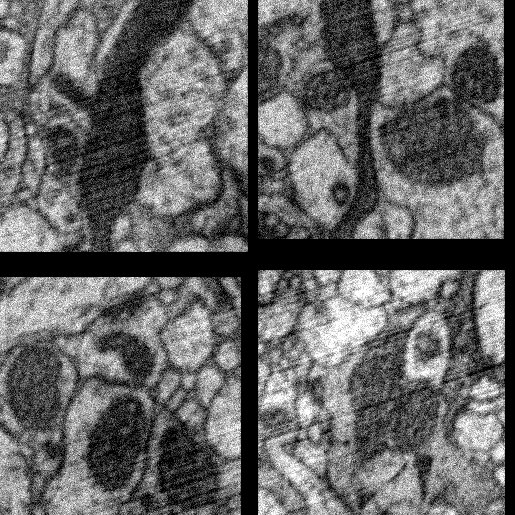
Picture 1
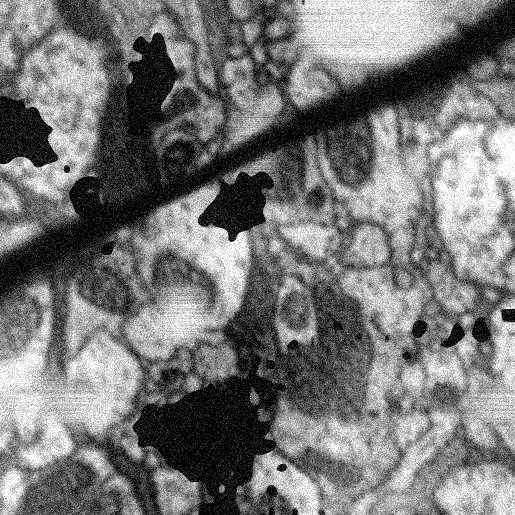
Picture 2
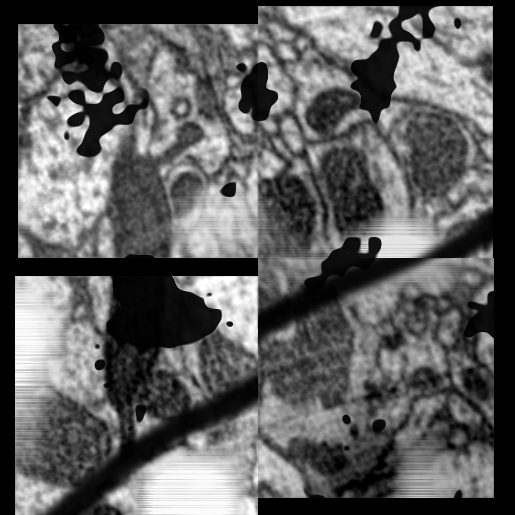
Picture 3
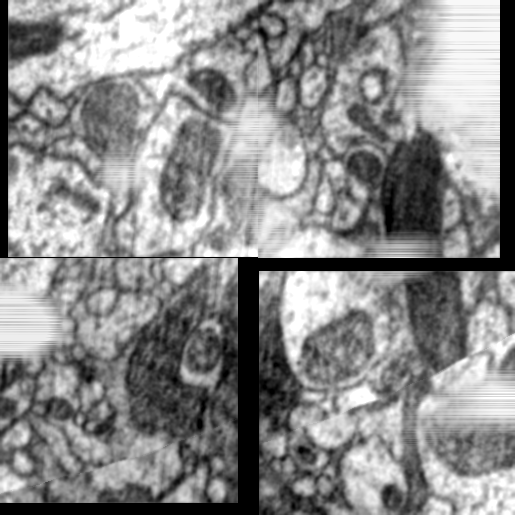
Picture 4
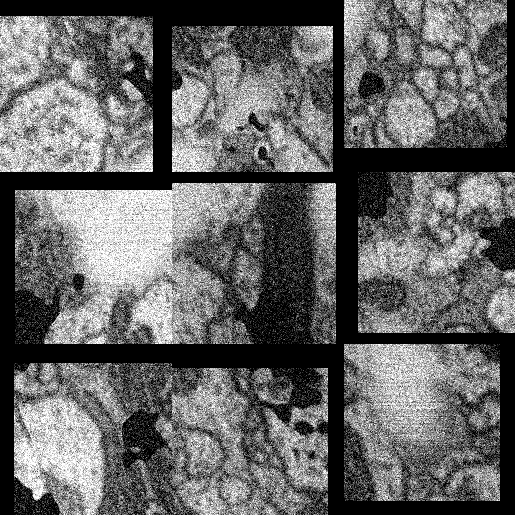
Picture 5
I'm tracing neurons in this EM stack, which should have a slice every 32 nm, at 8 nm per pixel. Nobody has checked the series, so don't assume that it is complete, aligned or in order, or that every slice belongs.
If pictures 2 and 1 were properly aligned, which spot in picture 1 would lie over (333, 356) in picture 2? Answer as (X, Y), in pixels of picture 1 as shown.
(387, 392)

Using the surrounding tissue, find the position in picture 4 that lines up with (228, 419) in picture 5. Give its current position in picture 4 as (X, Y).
(135, 243)

